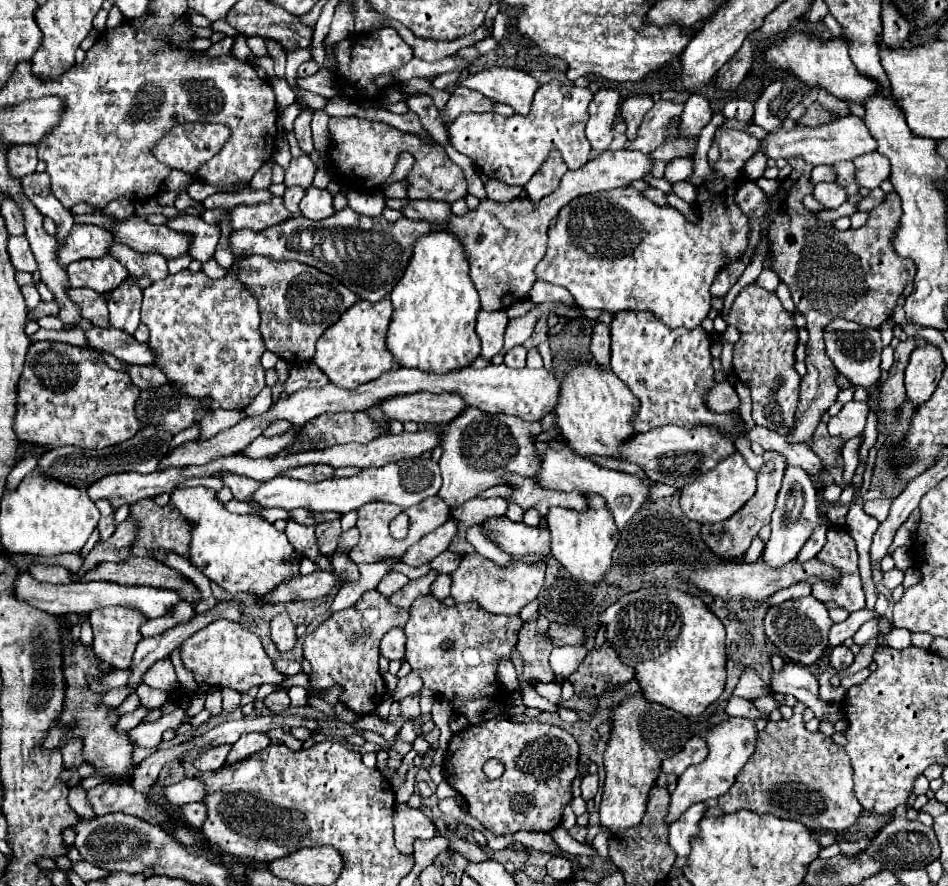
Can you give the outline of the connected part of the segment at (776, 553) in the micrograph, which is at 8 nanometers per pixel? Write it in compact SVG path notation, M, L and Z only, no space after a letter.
M787 466L785 470L785 478L783 478L783 486L779 490L777 496L777 506L773 510L773 518L771 518L771 538L765 544L763 556L761 560L769 566L769 568L783 568L785 564L793 562L799 554L799 550L803 548L803 544L809 540L811 532L815 528L819 528L819 524L831 524L827 516L819 516L817 512L817 504L815 504L815 486L809 480L807 472L803 468L797 466Z

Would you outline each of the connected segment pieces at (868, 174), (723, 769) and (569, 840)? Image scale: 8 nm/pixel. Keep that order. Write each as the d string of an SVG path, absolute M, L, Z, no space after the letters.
M879 152L863 154L853 160L855 164L855 182L863 188L877 188L889 176L889 160Z
M731 718L729 722L709 730L705 740L707 740L709 754L707 754L703 764L689 766L679 776L677 788L671 794L671 802L669 802L669 808L667 808L667 824L679 820L679 816L683 816L683 812L689 806L693 806L697 802L705 802L707 798L719 798L721 794L725 794L733 786L735 776L739 774L739 770L745 766L745 762L749 760L749 756L755 750L757 730L753 726L753 720L749 720L749 718Z
M558 826L557 829L552 830L551 835L555 842L557 842L557 845L568 854L588 857L596 855L596 850L592 845L579 843L562 826Z

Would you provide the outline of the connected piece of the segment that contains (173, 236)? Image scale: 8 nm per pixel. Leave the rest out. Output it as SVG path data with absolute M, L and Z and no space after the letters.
M141 216L121 220L113 230L113 236L119 242L135 248L137 252L157 252L169 260L189 254L193 242L191 234L175 232L167 226L153 226L145 222Z

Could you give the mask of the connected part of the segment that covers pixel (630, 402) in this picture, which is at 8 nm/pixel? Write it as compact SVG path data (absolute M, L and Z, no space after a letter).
M579 360L563 376L563 388L559 390L555 416L565 442L577 454L599 454L615 458L621 442L635 434L631 428L631 418L637 414L637 410L639 400L609 368L597 366L593 360Z

